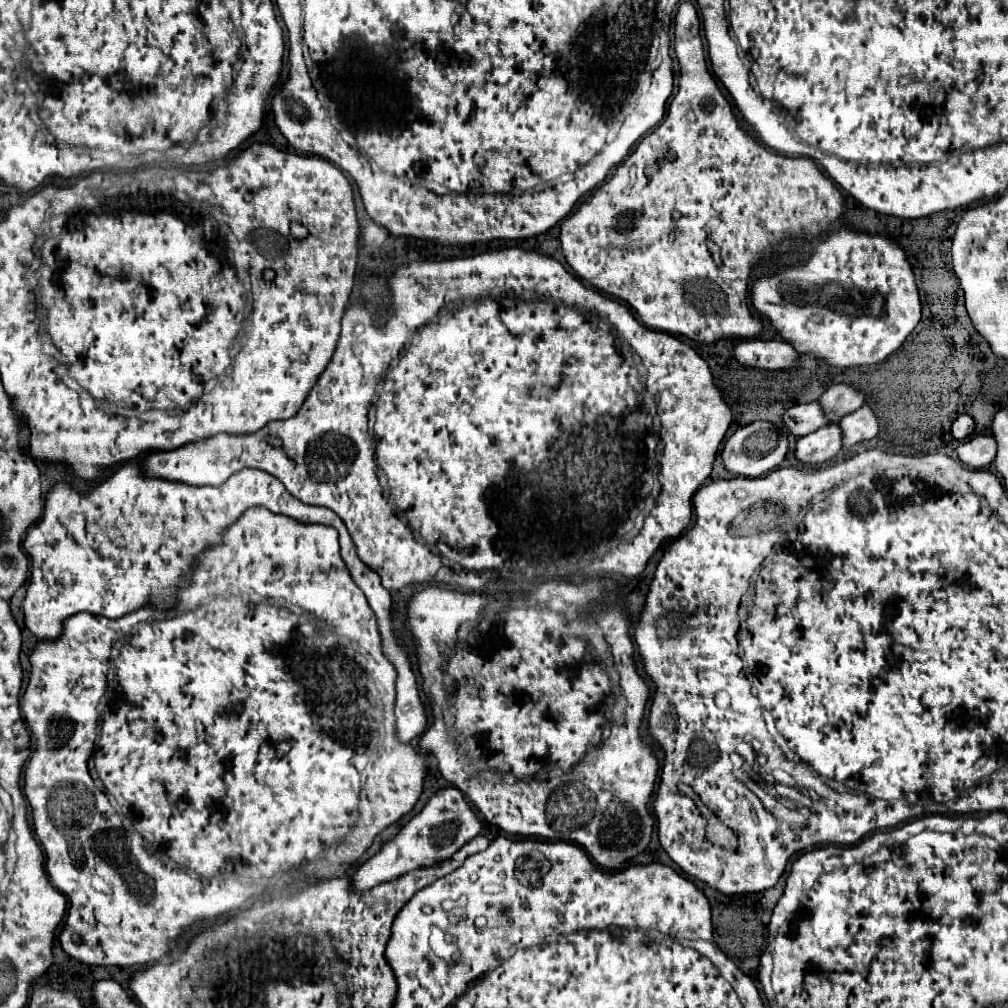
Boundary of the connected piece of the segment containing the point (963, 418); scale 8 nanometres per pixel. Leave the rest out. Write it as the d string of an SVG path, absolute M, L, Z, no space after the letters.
M963 413L963 415L959 415L959 417L953 421L951 433L953 433L955 439L963 441L963 439L967 439L967 437L973 435L973 429L975 429L975 421L973 421L973 417L967 415L967 413Z

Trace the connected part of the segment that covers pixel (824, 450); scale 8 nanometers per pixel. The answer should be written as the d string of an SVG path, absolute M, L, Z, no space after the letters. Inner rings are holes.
M839 423L825 425L797 441L795 457L803 463L825 463L827 459L835 457L843 445L843 429Z

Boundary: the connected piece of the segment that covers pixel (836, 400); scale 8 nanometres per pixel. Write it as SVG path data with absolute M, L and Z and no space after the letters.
M835 383L821 395L821 405L831 413L833 421L839 421L843 415L859 409L865 401L867 393L847 383Z

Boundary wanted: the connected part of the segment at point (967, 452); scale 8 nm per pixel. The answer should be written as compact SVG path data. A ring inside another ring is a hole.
M977 435L957 447L957 455L963 463L981 469L993 463L997 455L997 441L993 435Z

